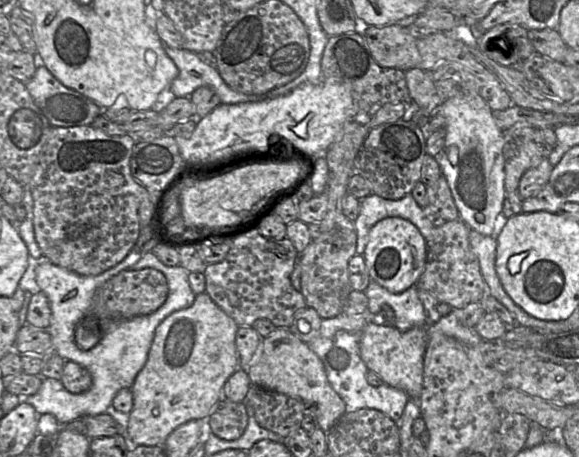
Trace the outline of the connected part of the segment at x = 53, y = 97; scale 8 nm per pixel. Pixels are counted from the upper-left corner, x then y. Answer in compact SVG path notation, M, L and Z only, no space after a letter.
M44 65L37 67L26 88L52 127L90 126L102 113L99 105L64 86Z

